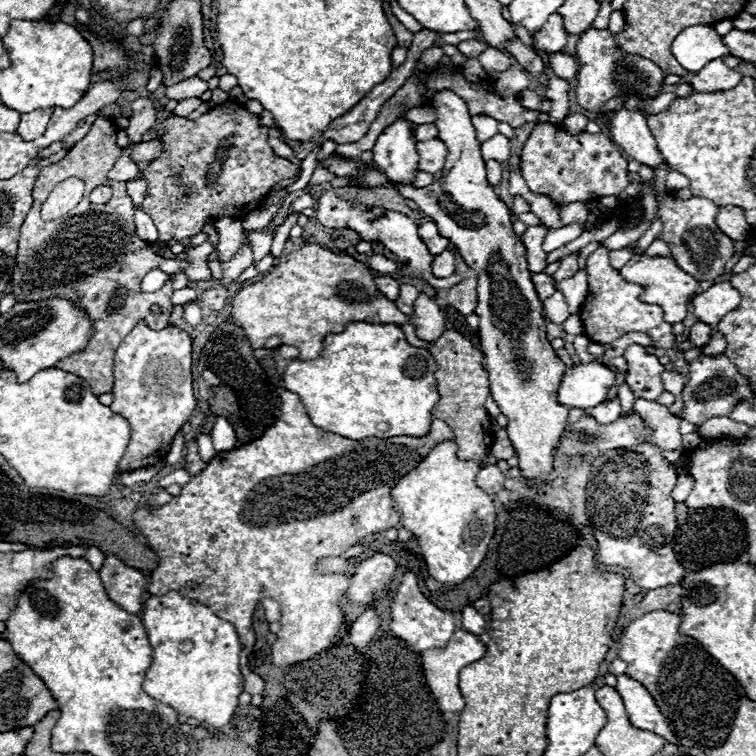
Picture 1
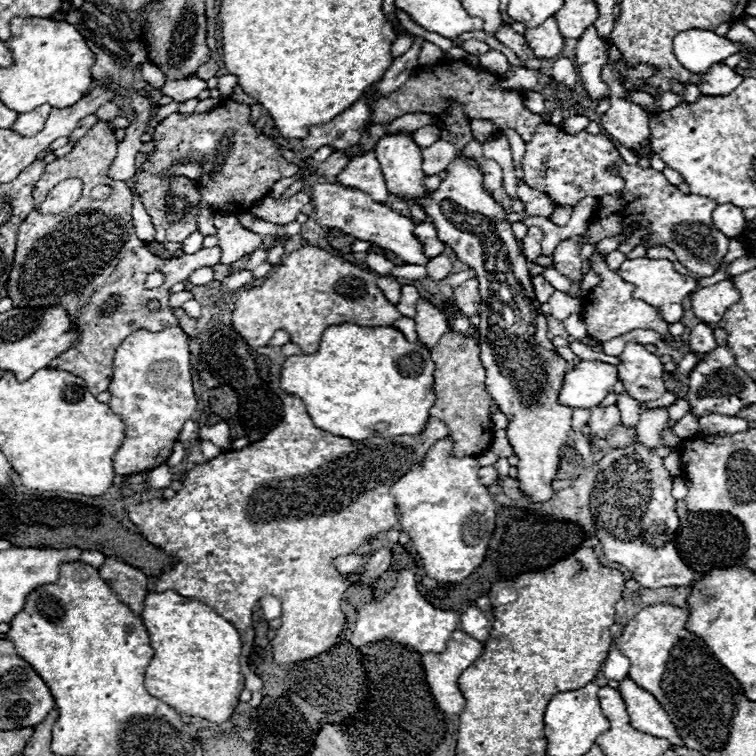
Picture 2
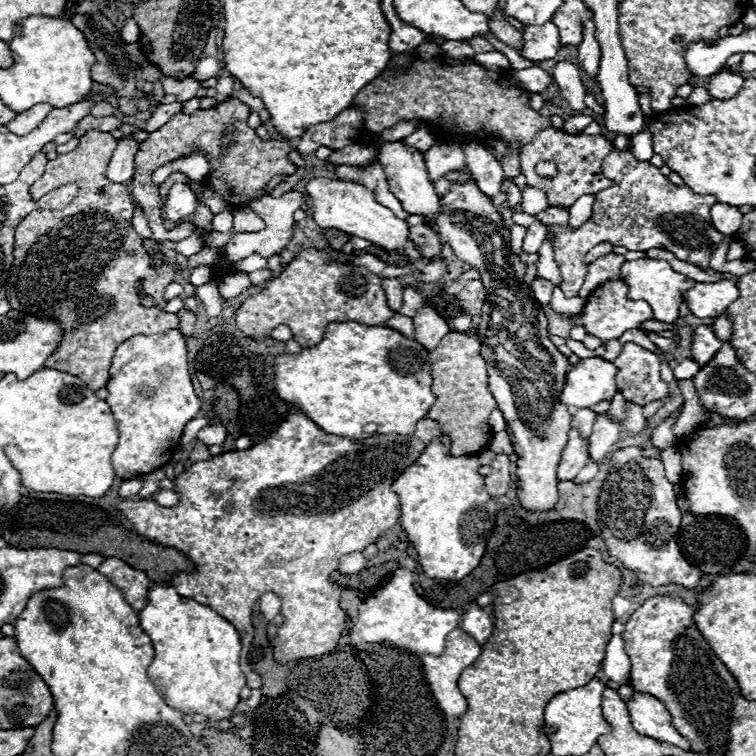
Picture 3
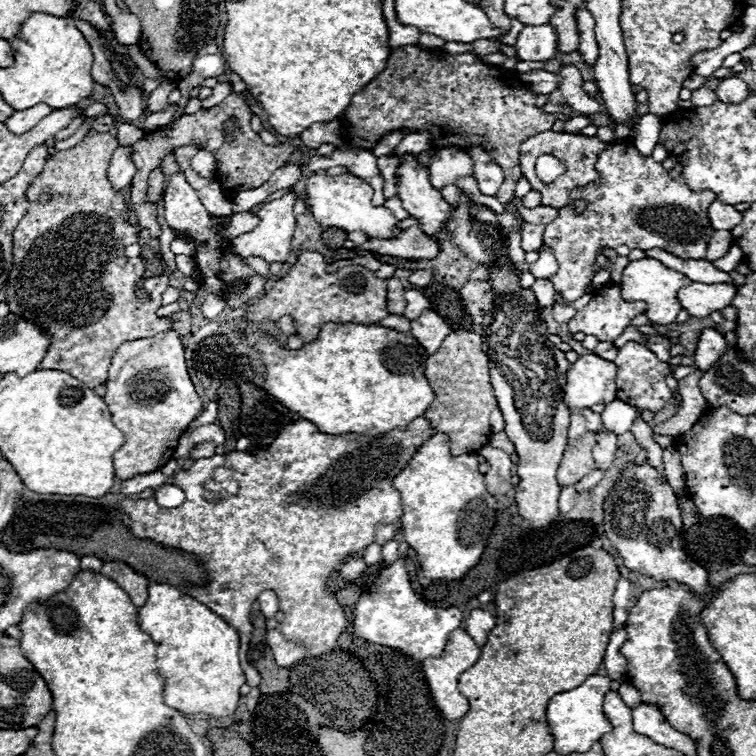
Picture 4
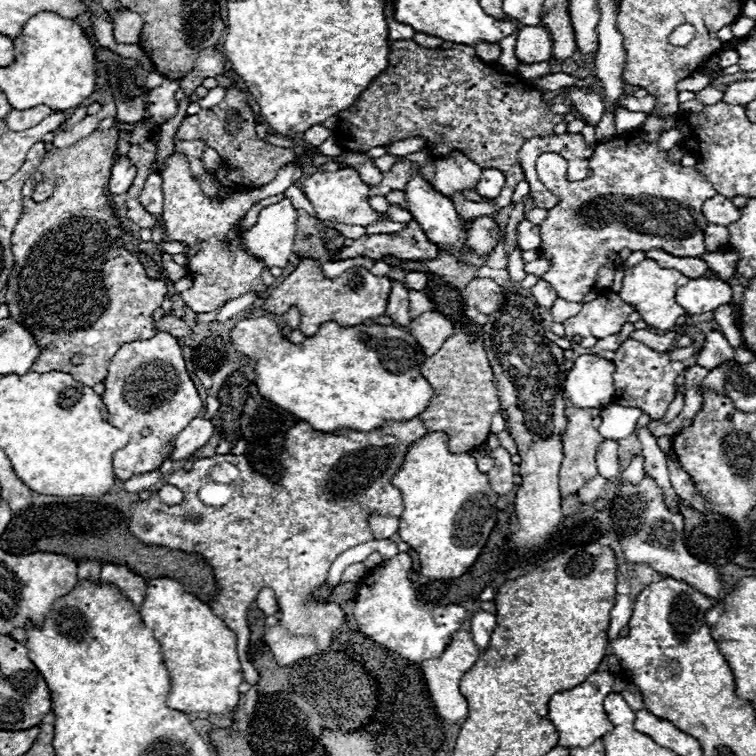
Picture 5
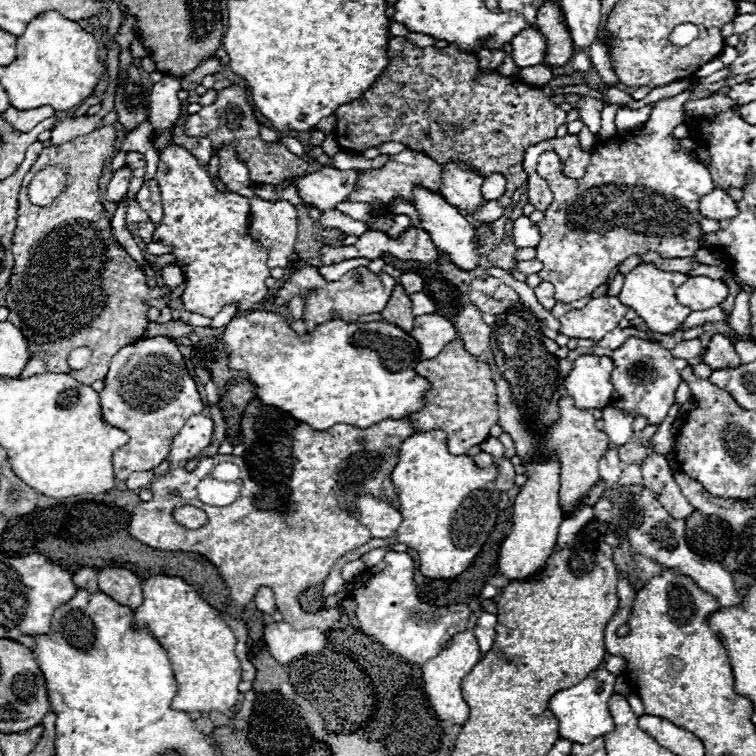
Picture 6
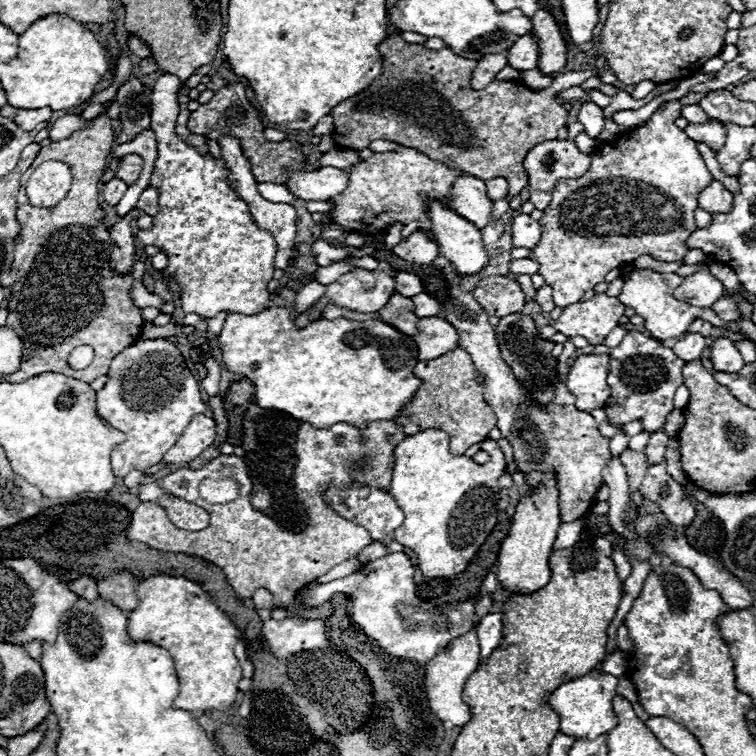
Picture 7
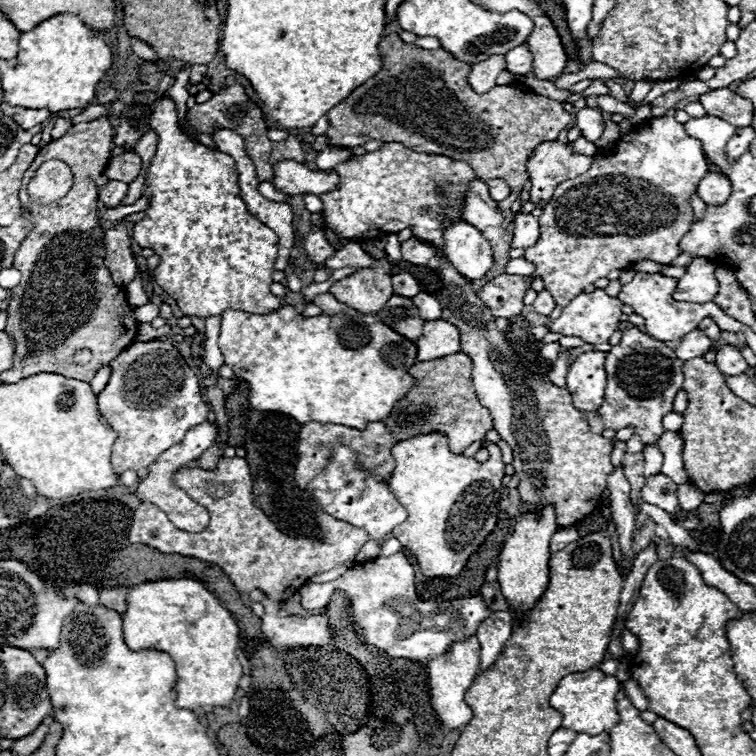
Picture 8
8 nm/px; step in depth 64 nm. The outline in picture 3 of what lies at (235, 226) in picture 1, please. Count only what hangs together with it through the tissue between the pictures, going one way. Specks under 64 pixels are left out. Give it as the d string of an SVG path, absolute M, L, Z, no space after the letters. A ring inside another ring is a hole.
M288 192L280 198L272 198L272 196L264 196L260 200L254 200L254 204L250 204L250 210L252 212L258 212L258 216L264 220L266 228L264 230L258 230L258 232L242 232L242 234L236 234L222 250L224 250L224 256L232 262L238 262L242 258L248 258L250 254L260 254L264 256L266 260L272 258L272 256L280 256L284 252L284 248L288 246L290 238L292 238L292 232L294 232L294 218L292 214L304 206L306 198L304 194L300 192ZM231 212L214 215L212 228L218 232L230 232L233 227L233 216Z

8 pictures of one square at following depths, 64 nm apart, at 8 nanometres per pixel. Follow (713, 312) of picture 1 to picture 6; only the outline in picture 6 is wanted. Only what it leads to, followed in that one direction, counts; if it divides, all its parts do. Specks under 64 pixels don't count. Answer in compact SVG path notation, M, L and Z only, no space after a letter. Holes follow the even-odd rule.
M690 276L680 288L676 288L676 298L680 304L692 310L708 310L718 306L728 296L728 286L722 280L708 276Z

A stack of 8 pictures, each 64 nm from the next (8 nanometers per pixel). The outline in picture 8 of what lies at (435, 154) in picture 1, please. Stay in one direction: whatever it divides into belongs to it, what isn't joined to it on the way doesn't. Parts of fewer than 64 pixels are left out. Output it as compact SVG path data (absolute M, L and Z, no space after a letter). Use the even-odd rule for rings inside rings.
M482 180L472 182L472 188L468 190L468 200L464 202L464 222L476 226L480 232L488 226L502 226L504 222L504 212L492 200L488 186Z

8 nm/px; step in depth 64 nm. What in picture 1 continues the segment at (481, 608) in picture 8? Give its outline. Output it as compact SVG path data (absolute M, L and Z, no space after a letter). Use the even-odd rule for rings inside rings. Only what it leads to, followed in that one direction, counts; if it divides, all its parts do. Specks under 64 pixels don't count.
M406 572L402 576L402 582L400 582L390 606L388 606L388 614L390 614L390 622L388 622L390 634L394 634L396 638L410 644L416 652L430 650L430 648L444 648L448 644L450 636L454 634L454 616L450 612L444 612L444 610L436 608L420 592L414 572ZM364 610L350 628L350 644L362 649L378 632L380 632L382 616L376 610Z

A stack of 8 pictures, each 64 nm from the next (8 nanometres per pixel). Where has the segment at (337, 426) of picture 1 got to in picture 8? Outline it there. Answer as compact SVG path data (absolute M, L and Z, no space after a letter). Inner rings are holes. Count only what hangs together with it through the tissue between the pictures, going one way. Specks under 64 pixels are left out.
M284 306L278 312L272 314L248 314L242 310L234 310L228 308L222 312L222 320L220 320L220 336L218 336L218 346L222 350L224 356L224 364L230 366L238 378L242 378L248 384L248 404L254 410L260 412L284 412L288 416L292 416L296 422L306 424L310 420L316 422L332 422L332 424L342 424L348 428L356 428L356 430L364 430L368 422L380 422L384 420L384 416L388 416L388 412L394 408L396 400L400 396L404 396L404 392L408 392L408 388L412 386L412 376L408 376L408 366L412 366L416 362L416 344L408 342L406 338L402 338L398 332L394 332L392 328L388 328L378 316L370 316L370 314L358 314L358 316L350 316L346 312L338 312L334 316L312 316L312 318L304 318L294 306Z

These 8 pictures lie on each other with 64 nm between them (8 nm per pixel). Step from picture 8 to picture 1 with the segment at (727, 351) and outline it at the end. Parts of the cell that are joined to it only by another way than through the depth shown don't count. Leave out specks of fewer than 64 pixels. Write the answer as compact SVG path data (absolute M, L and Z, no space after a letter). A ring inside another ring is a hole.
M696 322L692 328L690 328L690 342L698 348L698 350L702 350L708 342L710 342L710 338L712 338L712 328L708 326L708 324L700 324L700 322Z

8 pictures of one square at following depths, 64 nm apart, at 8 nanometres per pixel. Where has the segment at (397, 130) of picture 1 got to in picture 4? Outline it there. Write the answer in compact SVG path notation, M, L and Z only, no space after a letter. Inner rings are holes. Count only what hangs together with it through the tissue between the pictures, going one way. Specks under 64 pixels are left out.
M412 154L400 156L402 162L398 166L398 198L402 206L414 216L428 236L440 238L444 226L450 216L450 204L442 198L440 190L432 188L428 180L428 168L420 164Z

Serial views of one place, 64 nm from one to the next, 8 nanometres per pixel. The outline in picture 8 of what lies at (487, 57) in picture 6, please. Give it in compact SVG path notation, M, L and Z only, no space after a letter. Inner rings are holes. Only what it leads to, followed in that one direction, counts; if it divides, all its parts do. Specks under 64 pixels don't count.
M490 56L488 60L474 64L468 74L468 84L476 94L488 92L496 86L496 78L504 70L504 56Z

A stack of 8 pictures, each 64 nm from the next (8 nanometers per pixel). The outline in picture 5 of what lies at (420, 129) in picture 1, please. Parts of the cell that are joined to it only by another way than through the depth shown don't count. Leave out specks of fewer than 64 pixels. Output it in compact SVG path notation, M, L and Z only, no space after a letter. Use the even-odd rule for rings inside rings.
M408 138L408 140L402 140L402 142L394 142L388 146L388 154L392 156L406 156L406 154L412 154L412 152L418 152L424 148L424 140L422 138Z

